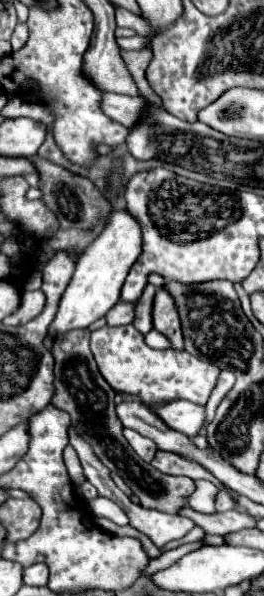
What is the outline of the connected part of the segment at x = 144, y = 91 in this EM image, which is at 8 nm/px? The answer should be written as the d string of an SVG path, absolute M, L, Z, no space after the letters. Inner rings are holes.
M145 48L130 52L120 50L120 53L129 73L139 89L140 95L148 102L158 107L163 107L160 97L153 92L145 77L146 68L152 59L152 51L149 48Z

